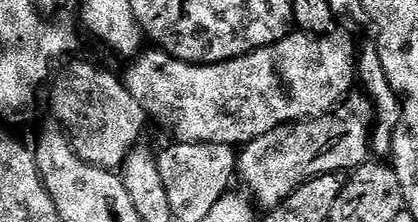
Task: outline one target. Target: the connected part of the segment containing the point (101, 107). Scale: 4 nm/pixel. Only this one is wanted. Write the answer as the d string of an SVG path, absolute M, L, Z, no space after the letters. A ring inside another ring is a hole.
M92 63L67 64L68 75L57 78L52 115L70 136L80 158L96 167L123 168L124 161L141 141L146 116L142 105L124 88L123 82ZM72 134L72 135L71 135Z

